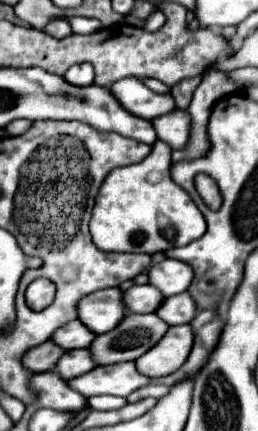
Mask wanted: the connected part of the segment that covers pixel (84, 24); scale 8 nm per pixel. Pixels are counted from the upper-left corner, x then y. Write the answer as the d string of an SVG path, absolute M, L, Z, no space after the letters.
M65 18L72 24L72 30L78 32L78 34L92 34L96 30L102 28L102 22L100 20L94 20L94 18Z

